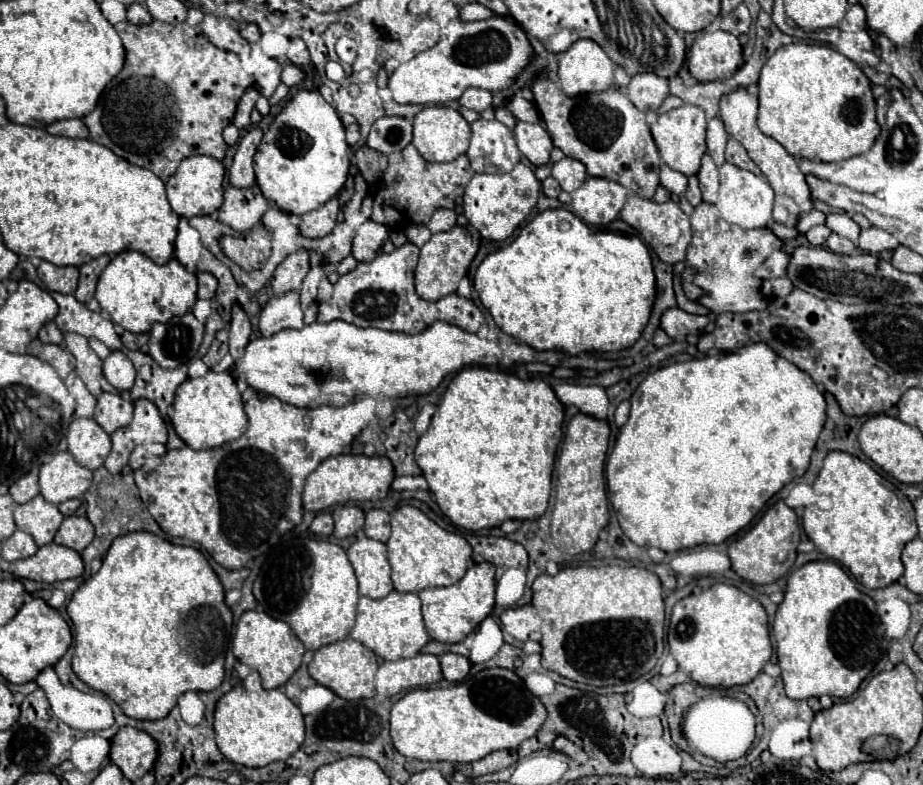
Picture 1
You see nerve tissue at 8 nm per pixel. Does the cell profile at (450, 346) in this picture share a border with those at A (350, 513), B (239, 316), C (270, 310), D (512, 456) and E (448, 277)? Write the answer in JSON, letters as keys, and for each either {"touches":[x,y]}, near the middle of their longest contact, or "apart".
{"A":"apart","B":{"touches":[244,350]},"C":{"touches":[281,330]},"D":{"touches":[466,367]},"E":"apart"}

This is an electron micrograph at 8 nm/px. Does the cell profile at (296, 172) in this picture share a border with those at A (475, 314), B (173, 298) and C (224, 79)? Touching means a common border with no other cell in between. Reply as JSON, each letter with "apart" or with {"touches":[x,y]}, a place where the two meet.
{"A":"apart","B":"apart","C":"apart"}

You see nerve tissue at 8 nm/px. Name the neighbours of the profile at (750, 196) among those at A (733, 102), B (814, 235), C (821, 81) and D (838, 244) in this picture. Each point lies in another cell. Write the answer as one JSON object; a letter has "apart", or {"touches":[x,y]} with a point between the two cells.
{"A":{"touches":[773,192]},"B":"apart","C":"apart","D":"apart"}

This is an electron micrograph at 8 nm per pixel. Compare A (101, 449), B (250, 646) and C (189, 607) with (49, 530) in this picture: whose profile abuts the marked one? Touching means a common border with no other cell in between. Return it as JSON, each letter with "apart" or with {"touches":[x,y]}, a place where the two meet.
{"A":"apart","B":"apart","C":"apart"}

